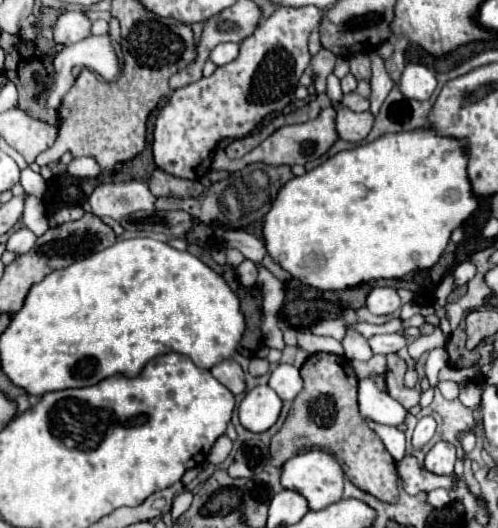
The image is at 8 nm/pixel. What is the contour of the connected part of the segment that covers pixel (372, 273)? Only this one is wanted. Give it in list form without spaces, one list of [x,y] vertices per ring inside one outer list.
[[[413,128],[405,132],[395,132],[381,136],[369,144],[361,144],[353,150],[339,152],[331,156],[327,162],[321,166],[313,168],[311,172],[303,176],[291,178],[277,194],[277,198],[271,204],[271,210],[263,218],[263,240],[267,252],[273,256],[273,260],[283,266],[291,276],[299,278],[303,284],[309,284],[319,290],[345,290],[369,280],[379,280],[379,278],[403,278],[405,274],[413,270],[427,270],[433,268],[441,254],[445,252],[451,232],[461,226],[475,210],[477,210],[477,196],[471,192],[471,180],[467,180],[467,140],[455,140],[451,136],[439,136],[431,128]]]

